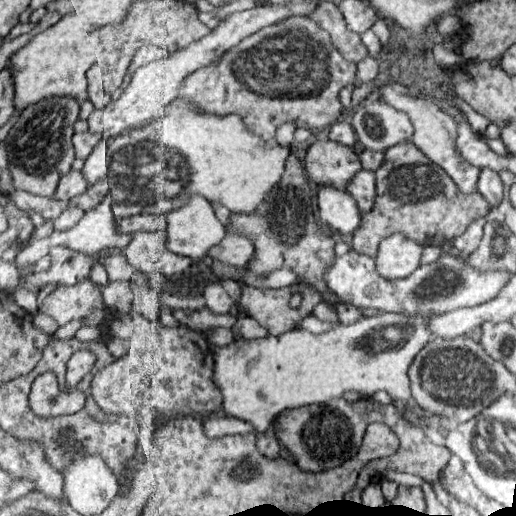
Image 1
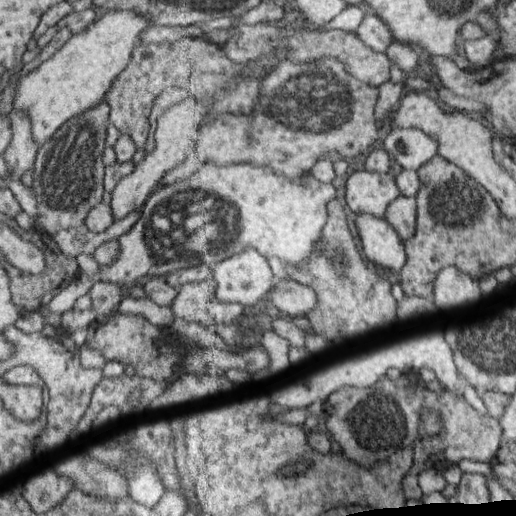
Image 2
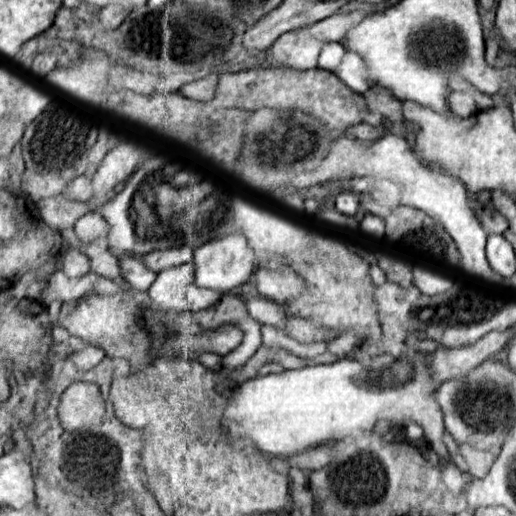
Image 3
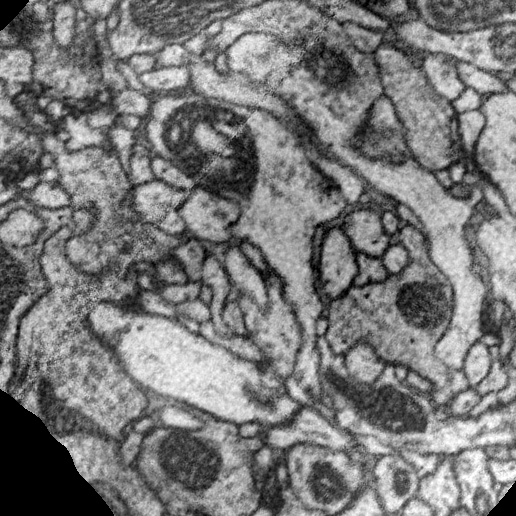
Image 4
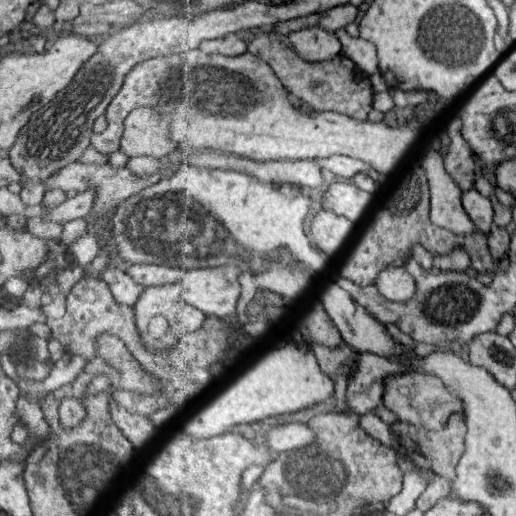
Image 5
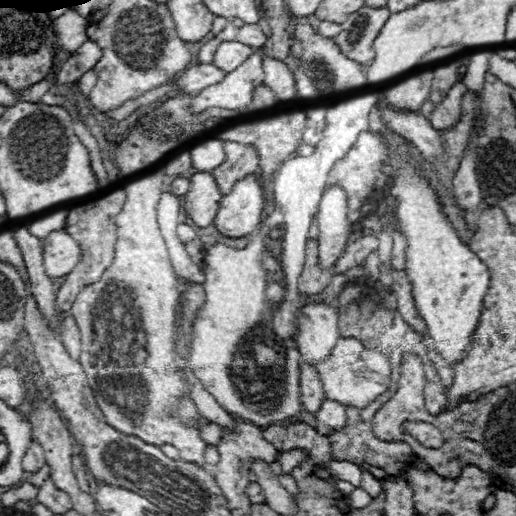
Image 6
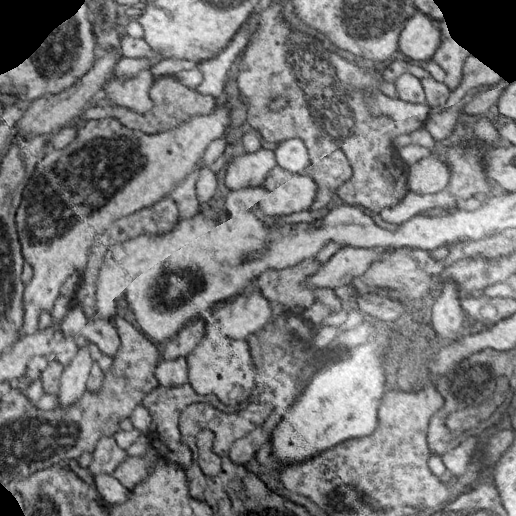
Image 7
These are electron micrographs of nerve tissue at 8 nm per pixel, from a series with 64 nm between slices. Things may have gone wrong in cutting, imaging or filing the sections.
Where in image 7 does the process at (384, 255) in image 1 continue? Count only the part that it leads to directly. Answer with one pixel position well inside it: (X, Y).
(430, 175)

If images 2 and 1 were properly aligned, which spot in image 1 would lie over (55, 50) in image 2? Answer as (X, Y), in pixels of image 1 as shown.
(42, 28)

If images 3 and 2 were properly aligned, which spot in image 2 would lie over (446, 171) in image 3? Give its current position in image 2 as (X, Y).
(470, 120)

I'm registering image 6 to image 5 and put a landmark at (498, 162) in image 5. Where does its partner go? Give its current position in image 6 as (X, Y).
(180, 43)

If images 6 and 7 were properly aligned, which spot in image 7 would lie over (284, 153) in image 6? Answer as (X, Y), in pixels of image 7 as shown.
(361, 200)

